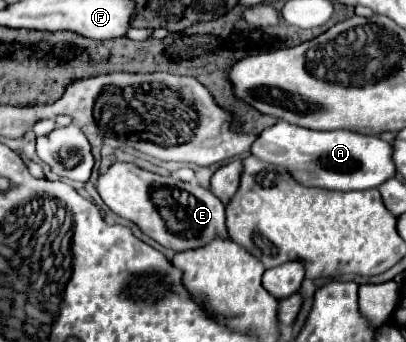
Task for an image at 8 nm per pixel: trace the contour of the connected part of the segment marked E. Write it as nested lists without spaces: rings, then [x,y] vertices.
[[[113,163],[107,173],[99,175],[97,191],[113,213],[133,221],[147,237],[167,249],[185,251],[207,245],[213,237],[227,237],[225,205],[213,191],[201,185],[183,183],[173,175],[157,175],[135,163]]]

